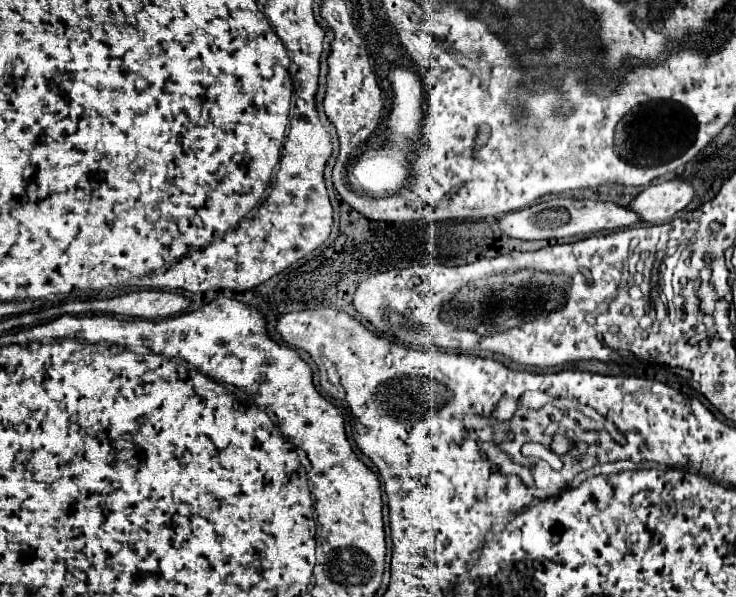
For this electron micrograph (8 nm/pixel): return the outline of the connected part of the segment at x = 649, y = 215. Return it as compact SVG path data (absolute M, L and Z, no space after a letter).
M669 180L647 186L631 204L631 210L641 212L645 222L663 224L681 212L695 198L695 188L685 180Z

